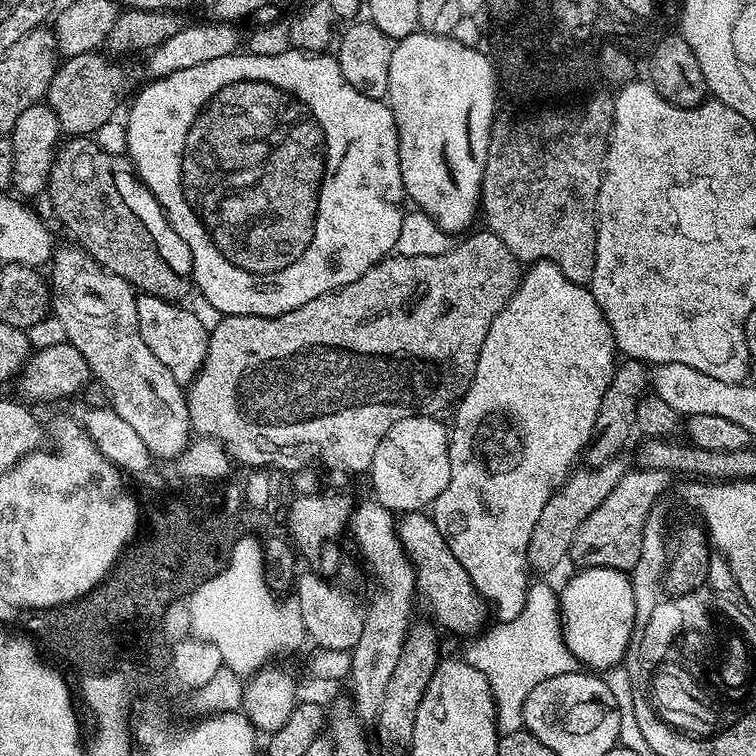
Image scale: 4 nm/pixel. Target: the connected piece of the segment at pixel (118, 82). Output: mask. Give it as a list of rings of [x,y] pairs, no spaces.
[[[97,50],[69,56],[57,67],[48,87],[46,103],[50,110],[54,110],[61,133],[72,138],[88,138],[107,120],[117,115],[116,107],[120,104],[120,91],[124,88],[124,68],[120,64],[123,63]]]

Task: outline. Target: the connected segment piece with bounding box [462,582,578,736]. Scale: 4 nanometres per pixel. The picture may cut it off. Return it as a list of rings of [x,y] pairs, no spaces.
[[[529,583],[526,602],[522,606],[522,612],[516,618],[497,623],[495,625],[496,636],[489,630],[479,633],[471,641],[462,659],[474,670],[478,670],[483,676],[491,677],[492,673],[492,643],[496,640],[496,656],[500,659],[500,676],[508,680],[512,688],[516,688],[516,700],[496,701],[496,730],[501,736],[514,734],[524,728],[524,703],[526,694],[538,686],[538,682],[546,682],[546,678],[554,678],[558,674],[575,672],[578,661],[564,641],[564,632],[560,628],[560,602],[557,589],[548,584]]]

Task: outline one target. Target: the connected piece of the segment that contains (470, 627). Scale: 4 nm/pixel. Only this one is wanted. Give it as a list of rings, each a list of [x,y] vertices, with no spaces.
[[[423,511],[407,513],[399,521],[398,531],[404,552],[412,561],[412,571],[416,573],[417,593],[422,600],[424,596],[428,603],[428,612],[433,616],[431,619],[445,633],[457,632],[460,636],[469,635],[468,637],[479,633],[485,627],[484,619],[490,616],[489,605],[477,594],[476,587],[470,582],[470,574],[462,570],[462,562],[450,554],[450,546],[431,515]]]

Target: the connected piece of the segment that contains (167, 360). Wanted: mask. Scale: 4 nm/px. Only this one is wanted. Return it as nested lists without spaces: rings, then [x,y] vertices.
[[[147,294],[137,295],[138,306],[138,330],[142,334],[142,342],[150,346],[154,358],[170,370],[174,382],[181,386],[191,384],[192,380],[202,370],[202,362],[208,353],[209,325],[204,325],[194,313],[180,302],[163,300],[157,296]]]

